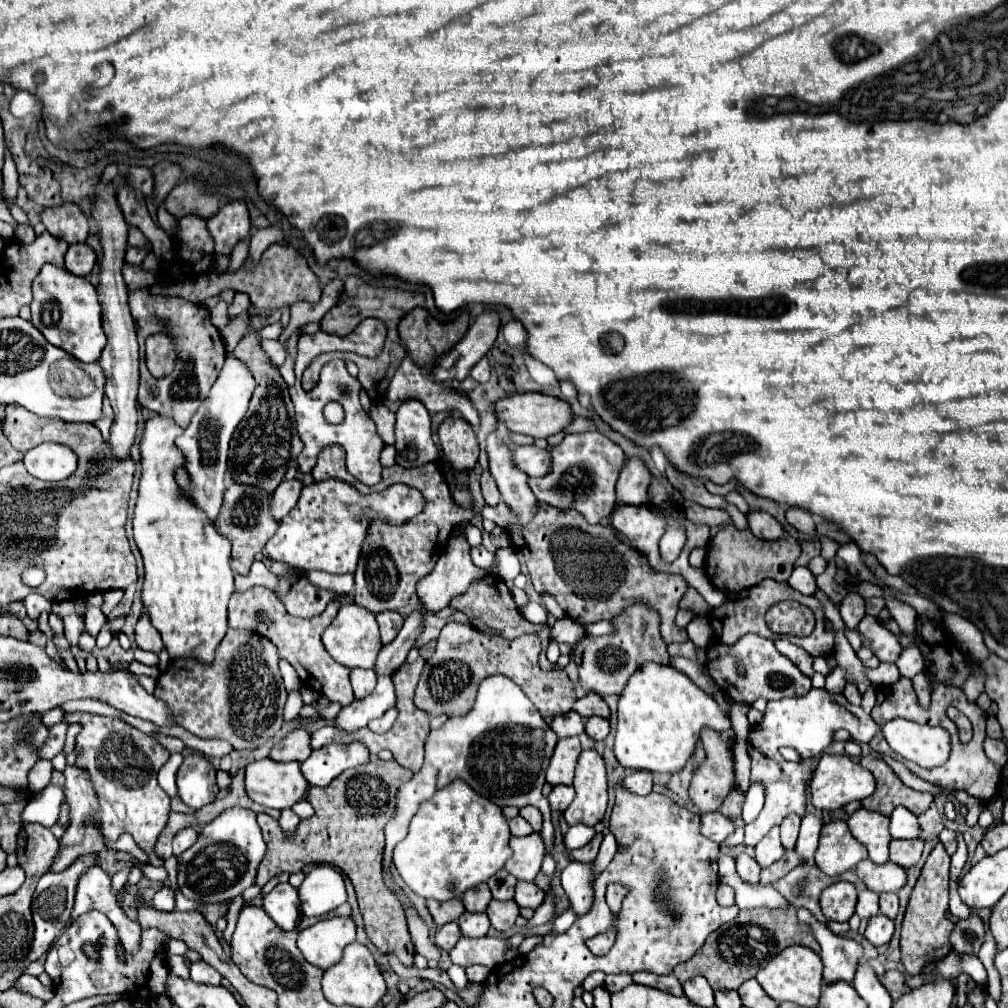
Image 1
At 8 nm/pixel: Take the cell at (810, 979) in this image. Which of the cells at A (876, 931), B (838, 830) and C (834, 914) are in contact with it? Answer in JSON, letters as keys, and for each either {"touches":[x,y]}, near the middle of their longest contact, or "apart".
{"A":"apart","B":"apart","C":"apart"}

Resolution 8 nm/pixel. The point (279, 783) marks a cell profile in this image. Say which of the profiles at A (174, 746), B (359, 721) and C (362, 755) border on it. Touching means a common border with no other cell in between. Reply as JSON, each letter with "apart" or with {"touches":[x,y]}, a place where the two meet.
{"A":"apart","B":"apart","C":{"touches":[302,775]}}

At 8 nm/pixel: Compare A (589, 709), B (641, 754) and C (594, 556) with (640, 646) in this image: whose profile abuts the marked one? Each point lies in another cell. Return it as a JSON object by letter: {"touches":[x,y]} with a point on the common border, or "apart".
{"A":{"touches":[595,693]},"B":{"touches":[639,668]},"C":{"touches":[651,609]}}

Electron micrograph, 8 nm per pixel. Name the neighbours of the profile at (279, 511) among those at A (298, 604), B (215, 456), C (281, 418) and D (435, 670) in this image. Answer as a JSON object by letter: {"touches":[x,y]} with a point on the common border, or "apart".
{"A":"apart","B":"apart","C":{"touches":[277,486]},"D":"apart"}

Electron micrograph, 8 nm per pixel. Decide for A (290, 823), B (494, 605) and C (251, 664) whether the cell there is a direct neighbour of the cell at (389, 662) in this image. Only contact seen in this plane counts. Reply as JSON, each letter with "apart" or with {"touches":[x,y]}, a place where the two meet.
{"A":"apart","B":"apart","C":"apart"}

